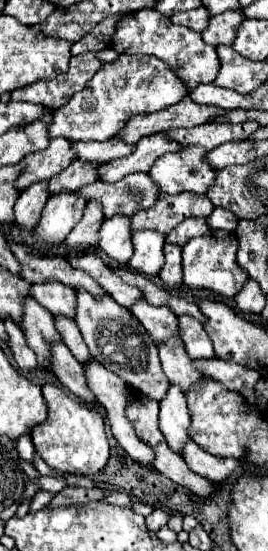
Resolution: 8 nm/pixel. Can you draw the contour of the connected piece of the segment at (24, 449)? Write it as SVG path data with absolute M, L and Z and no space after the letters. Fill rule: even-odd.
M22 436L22 438L18 440L18 444L16 444L16 450L18 450L18 456L20 456L22 460L26 460L26 462L34 462L34 454L36 454L36 450L34 450L34 446L32 446L30 436Z

